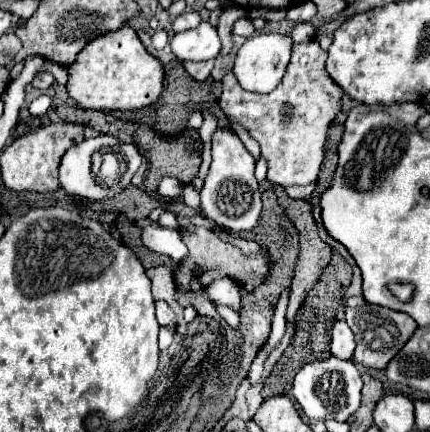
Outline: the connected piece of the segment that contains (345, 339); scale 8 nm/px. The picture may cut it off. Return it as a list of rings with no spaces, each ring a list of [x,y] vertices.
[[[337,318],[331,328],[331,356],[349,360],[353,356],[353,350],[355,350],[353,332],[343,318]]]

